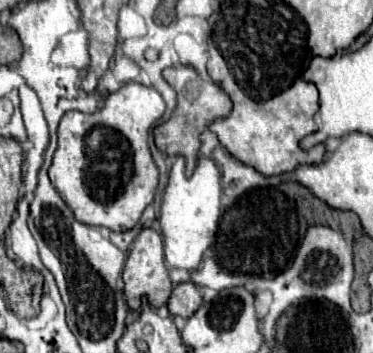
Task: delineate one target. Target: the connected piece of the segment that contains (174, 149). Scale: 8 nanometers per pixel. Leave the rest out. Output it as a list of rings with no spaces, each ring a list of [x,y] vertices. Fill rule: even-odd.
[[[186,66],[166,68],[162,72],[162,76],[176,90],[178,106],[176,106],[176,110],[168,122],[156,126],[154,142],[168,156],[184,156],[186,158],[186,174],[190,176],[194,172],[198,156],[200,156],[200,144],[202,144],[200,142],[200,134],[202,134],[200,130],[206,130],[218,118],[226,118],[232,110],[232,102],[230,102],[230,98],[226,98],[226,94],[222,94],[222,88],[216,82],[200,78],[194,68],[186,68]],[[194,126],[198,132],[194,132]]]

